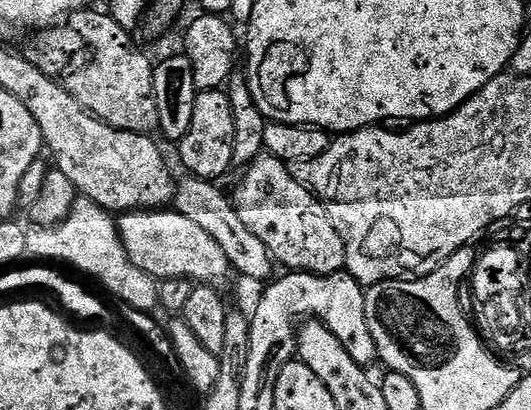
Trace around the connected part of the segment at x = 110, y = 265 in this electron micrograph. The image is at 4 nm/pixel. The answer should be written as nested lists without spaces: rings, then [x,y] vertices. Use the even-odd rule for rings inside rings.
[[[78,197],[66,222],[61,222],[55,227],[29,230],[27,236],[29,254],[37,258],[54,258],[54,263],[57,264],[68,259],[84,267],[85,270],[93,271],[93,274],[97,274],[98,278],[107,282],[113,290],[121,294],[121,297],[136,303],[137,307],[157,305],[158,279],[135,268],[129,258],[123,255],[123,244],[114,222],[114,215],[110,211],[90,202],[88,198]],[[89,226],[93,227],[89,230]]]

